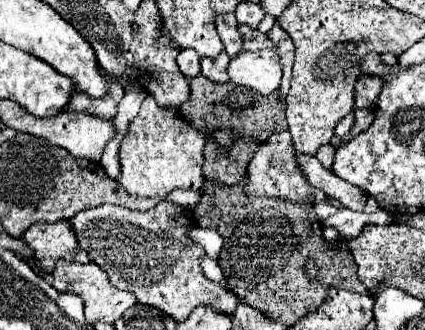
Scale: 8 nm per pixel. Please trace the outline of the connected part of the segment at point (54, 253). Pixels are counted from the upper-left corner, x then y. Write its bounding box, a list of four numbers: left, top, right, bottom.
[21,220,87,274]

